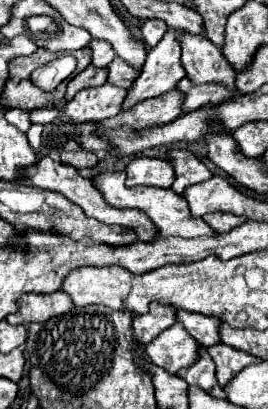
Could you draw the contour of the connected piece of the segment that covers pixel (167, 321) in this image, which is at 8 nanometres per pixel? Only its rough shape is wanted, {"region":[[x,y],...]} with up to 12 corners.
{"region":[[150,305],[146,315],[134,317],[136,341],[148,345],[176,323],[176,309]]}

